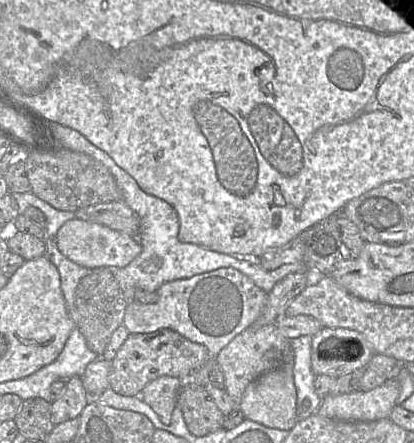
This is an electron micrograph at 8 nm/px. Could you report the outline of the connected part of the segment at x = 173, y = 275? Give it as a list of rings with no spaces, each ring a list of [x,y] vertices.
[[[38,115],[35,120],[42,131],[43,142],[50,145],[61,145],[62,148],[85,153],[105,166],[116,181],[121,194],[121,200],[138,215],[140,229],[137,239],[142,247],[141,252],[125,267],[104,267],[111,270],[122,289],[127,303],[135,301],[134,295],[137,289],[147,292],[157,292],[160,286],[166,282],[189,279],[195,275],[225,267],[234,268],[246,275],[257,287],[266,292],[267,295],[271,292],[274,285],[289,273],[306,272],[306,286],[316,284],[325,275],[317,270],[306,269],[303,262],[285,264],[275,270],[268,271],[263,269],[256,259],[238,259],[232,255],[212,251],[193,243],[181,242],[178,239],[178,215],[169,203],[156,196],[145,193],[137,182],[125,170],[120,168],[106,152],[93,145],[78,131],[62,124],[51,122]]]

